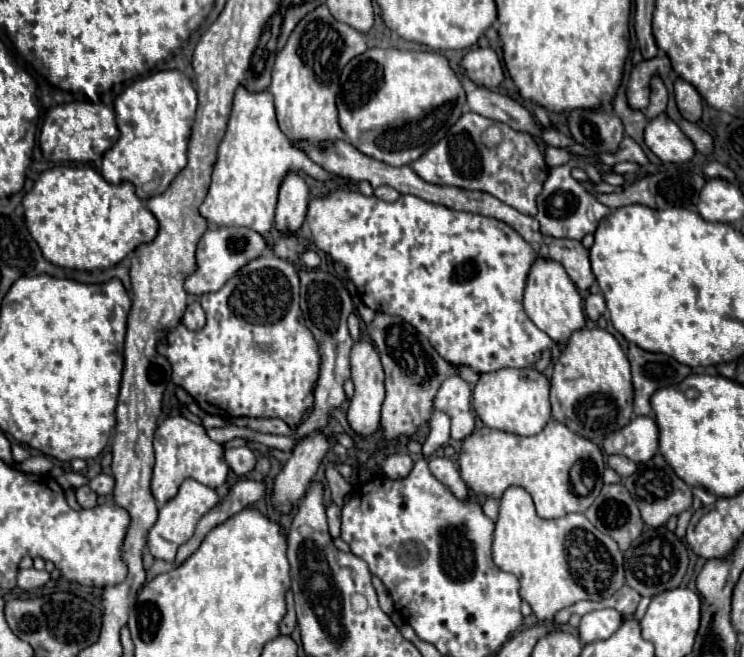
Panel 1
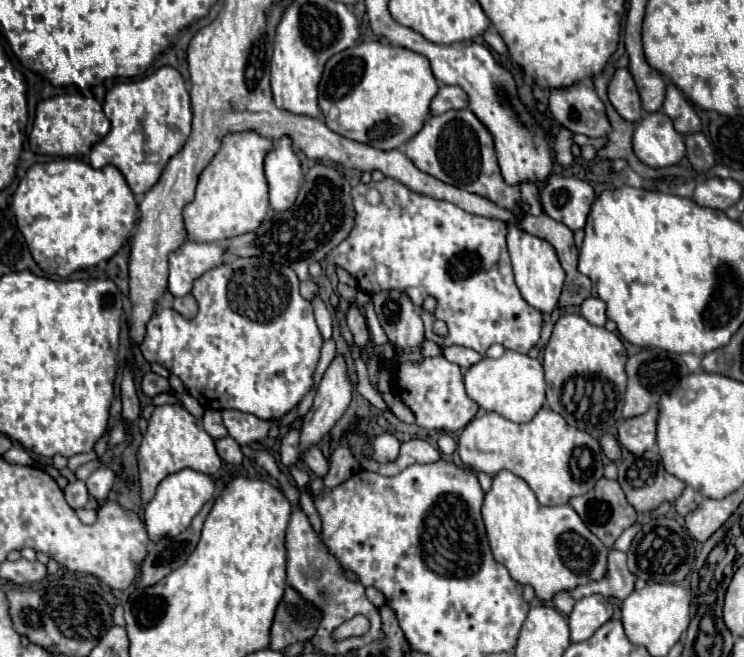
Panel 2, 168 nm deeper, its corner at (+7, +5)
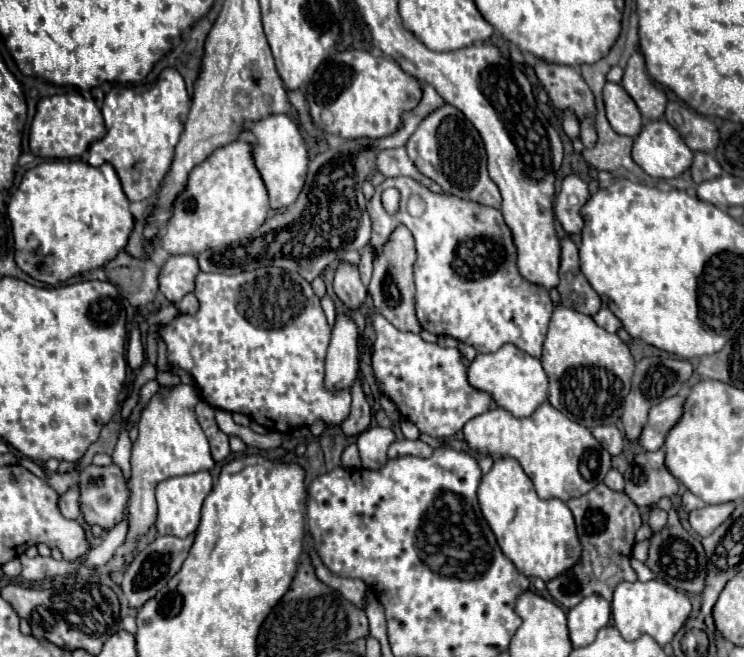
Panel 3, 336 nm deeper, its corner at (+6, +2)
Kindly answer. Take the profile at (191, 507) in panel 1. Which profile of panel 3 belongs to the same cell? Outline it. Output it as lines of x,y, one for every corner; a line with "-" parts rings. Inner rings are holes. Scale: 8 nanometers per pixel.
196,472
196,474
184,474
174,476
156,486
156,500
158,500
158,518
156,518
156,532
172,534
178,538
186,538
188,534
196,532
200,522
200,508
204,498
212,490
212,476
210,472

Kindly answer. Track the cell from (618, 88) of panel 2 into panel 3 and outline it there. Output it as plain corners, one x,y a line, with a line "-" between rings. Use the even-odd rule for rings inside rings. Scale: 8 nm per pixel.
606,82
604,86
604,104
606,104
606,116
610,126
624,134
624,136
636,136
642,128
642,114
636,106
636,102
630,98
630,94
622,88
622,84

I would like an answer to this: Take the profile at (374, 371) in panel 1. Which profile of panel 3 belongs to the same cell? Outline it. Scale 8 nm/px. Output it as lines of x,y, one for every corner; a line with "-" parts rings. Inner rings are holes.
346,262
338,264
336,276
334,276
334,292
350,312
360,310
368,296
366,286
360,280
358,268
352,264
346,264

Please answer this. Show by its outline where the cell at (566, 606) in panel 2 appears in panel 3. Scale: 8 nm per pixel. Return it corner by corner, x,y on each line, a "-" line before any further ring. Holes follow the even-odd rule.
598,484
588,494
580,498
572,498
566,502
568,508
574,514
576,530
582,540
584,556
582,564
572,568
572,572
566,572
564,576
558,576
556,580
550,580
546,584
550,596
562,606
562,608
574,608
582,596
600,594
608,602
614,596
614,590
620,582
636,582
636,572
630,566
632,546
634,546
634,534
642,526
640,512
624,492
610,490
606,484

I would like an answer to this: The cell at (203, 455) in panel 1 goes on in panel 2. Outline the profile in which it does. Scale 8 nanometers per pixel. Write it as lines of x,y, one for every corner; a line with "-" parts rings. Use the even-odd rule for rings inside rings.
179,403
173,405
159,405
153,409
151,419
147,423
147,431
143,435
143,441
139,445
137,453
137,465
139,465
139,493
141,501
149,503
155,495
157,485
171,473
177,473
185,467
213,475
221,467
221,459
215,451
215,443
209,437
209,433
203,429
201,419
193,417
185,407

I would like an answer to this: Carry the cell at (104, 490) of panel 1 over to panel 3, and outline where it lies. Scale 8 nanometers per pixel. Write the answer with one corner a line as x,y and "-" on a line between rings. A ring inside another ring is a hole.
90,464
88,468
84,468
84,472
80,474
78,478
78,486
80,486
80,506
82,506
82,514
86,516
88,524
98,524
102,526
104,530
110,530
114,524
118,524
122,520
122,512
128,504
128,496
130,496
130,490
128,490
128,484
120,472
120,468
116,464
110,464
110,466
94,466

